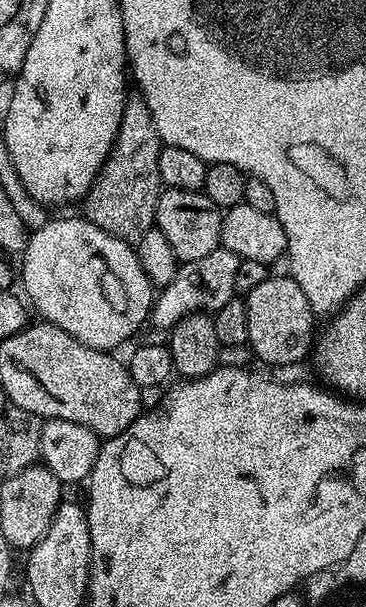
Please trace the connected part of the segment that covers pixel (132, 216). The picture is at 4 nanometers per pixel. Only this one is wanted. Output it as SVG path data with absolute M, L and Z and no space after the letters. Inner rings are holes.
M130 96L123 107L117 142L97 172L97 178L93 180L83 202L85 220L130 243L135 243L148 229L154 228L157 200L163 188L159 179L159 151L162 144L144 97Z

